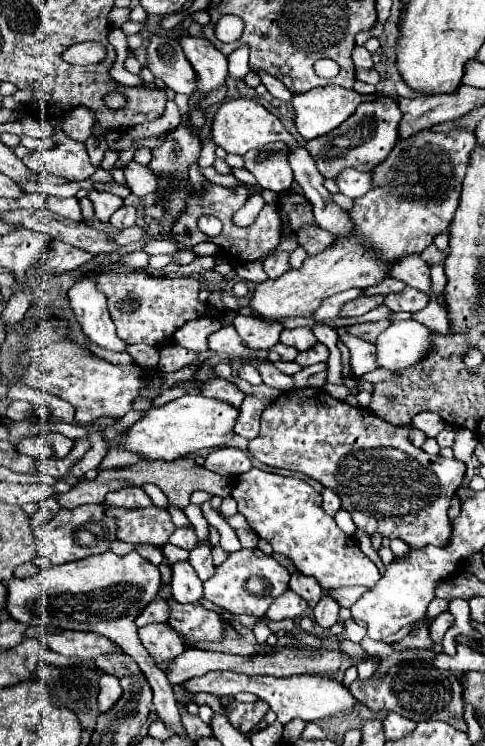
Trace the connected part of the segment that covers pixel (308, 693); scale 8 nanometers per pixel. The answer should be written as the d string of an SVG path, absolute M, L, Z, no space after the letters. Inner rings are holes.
M215 670L201 678L187 680L185 688L189 692L209 692L215 696L233 696L237 692L251 692L271 706L271 710L277 714L277 722L281 722L283 726L295 718L313 722L319 718L335 716L343 710L353 710L353 706L357 704L357 700L345 686L341 686L333 678L327 678L327 676L321 678L321 676L313 676L313 674L277 678L277 676L245 676L245 674L235 674L229 670Z

